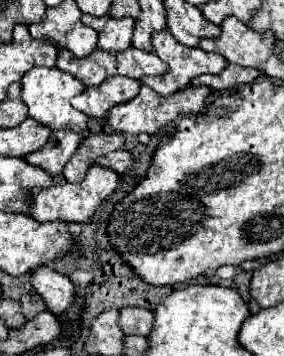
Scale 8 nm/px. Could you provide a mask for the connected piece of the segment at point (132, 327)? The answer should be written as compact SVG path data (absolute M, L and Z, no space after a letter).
M122 308L120 310L120 328L124 334L146 336L152 328L152 312L144 308Z

